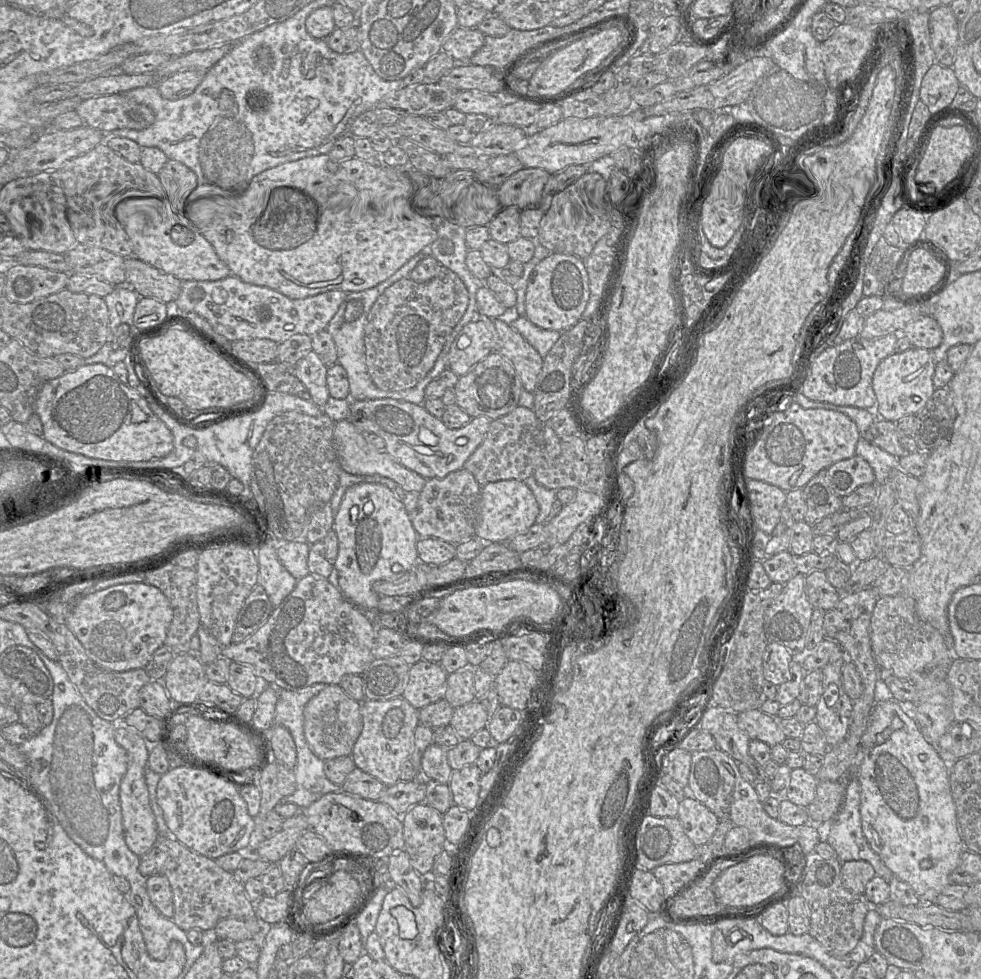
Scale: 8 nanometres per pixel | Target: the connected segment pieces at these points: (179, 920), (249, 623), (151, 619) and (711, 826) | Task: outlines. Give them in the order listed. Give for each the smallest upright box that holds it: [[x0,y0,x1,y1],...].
[[154,835,257,932],[232,584,274,643],[66,582,172,672],[677,797,720,846]]

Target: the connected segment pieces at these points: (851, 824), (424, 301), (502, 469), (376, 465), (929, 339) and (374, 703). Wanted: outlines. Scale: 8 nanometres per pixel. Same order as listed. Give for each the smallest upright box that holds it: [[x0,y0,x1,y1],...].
[[827,777,893,883],[364,266,469,391],[464,406,542,487],[335,419,427,492],[902,316,943,350],[351,697,419,786]]

